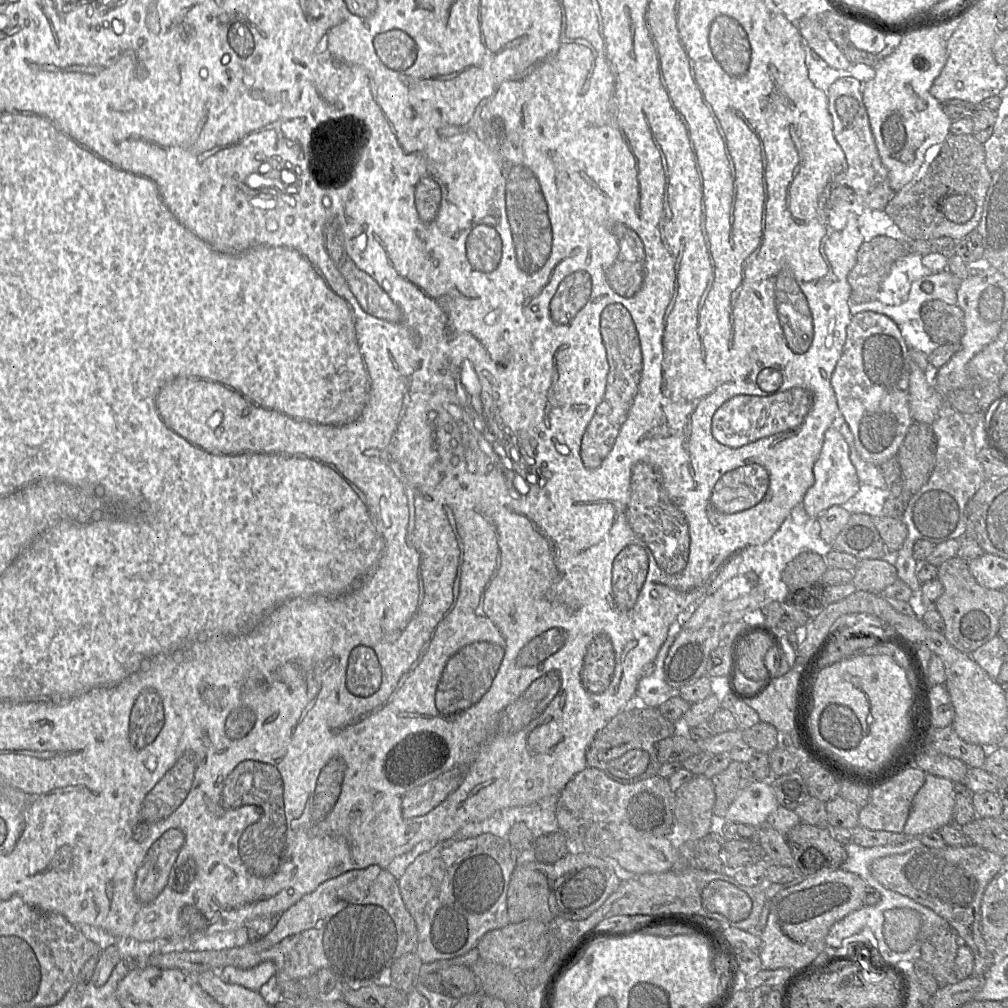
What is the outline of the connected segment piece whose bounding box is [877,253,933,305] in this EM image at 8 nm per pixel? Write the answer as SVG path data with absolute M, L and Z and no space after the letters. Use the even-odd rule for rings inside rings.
M908 253L898 259L883 282L877 300L885 305L901 305L906 302L912 283L933 274L922 264L922 257L918 253Z

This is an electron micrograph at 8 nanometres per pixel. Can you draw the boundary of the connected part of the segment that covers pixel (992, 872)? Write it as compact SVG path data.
M974 844L965 847L921 846L903 854L875 859L870 865L872 876L886 889L909 897L942 917L967 945L974 956L972 976L984 976L997 961L981 933L981 903L990 881L999 873L1006 859Z

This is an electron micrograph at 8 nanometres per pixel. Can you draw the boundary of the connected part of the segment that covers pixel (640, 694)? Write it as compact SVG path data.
M677 635L667 636L654 662L638 682L636 696L644 706L658 707L676 694L664 680L664 661Z

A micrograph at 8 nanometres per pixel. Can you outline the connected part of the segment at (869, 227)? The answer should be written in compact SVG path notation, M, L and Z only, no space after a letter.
M864 207L858 220L858 226L864 241L870 241L877 236L889 236L898 241L913 240L899 229L884 210Z

